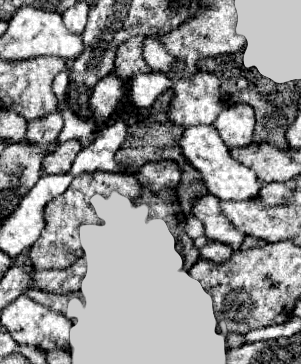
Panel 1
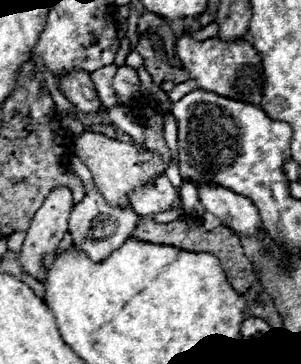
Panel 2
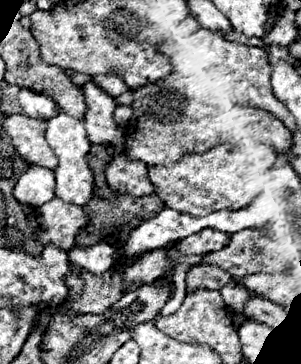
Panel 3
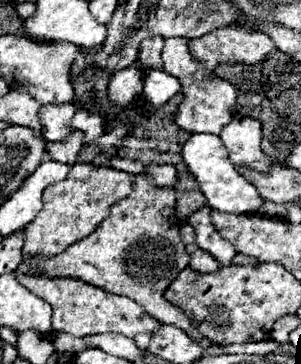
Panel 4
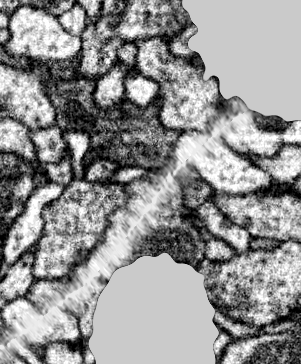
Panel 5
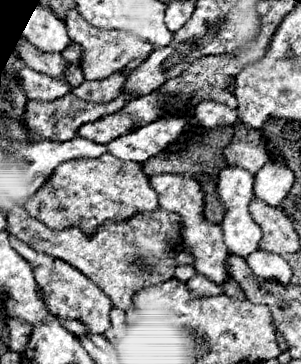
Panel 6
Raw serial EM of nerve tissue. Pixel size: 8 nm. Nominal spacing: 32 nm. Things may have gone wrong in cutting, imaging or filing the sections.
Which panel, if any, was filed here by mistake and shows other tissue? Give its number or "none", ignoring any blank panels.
2

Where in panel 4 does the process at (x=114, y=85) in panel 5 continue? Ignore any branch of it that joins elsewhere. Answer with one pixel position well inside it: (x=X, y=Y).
(x=129, y=83)

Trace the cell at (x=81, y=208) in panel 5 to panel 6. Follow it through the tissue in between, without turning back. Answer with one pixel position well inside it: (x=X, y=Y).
(x=86, y=193)

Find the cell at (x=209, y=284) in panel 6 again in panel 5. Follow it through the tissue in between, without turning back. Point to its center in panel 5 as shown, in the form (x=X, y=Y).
(x=215, y=250)

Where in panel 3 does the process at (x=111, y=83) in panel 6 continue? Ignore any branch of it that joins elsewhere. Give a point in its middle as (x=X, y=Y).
(x=204, y=274)

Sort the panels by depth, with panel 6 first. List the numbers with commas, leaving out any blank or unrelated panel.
6, 3, 1, 4, 5

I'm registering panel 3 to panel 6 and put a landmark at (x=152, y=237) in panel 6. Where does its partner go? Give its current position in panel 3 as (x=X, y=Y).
(x=156, y=133)

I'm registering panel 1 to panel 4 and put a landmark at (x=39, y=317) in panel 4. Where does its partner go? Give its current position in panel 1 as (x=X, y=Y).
(x=61, y=333)

